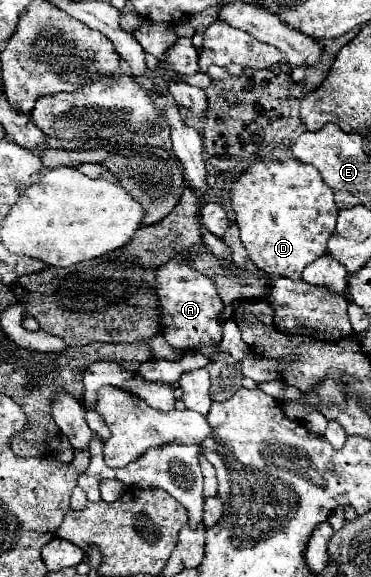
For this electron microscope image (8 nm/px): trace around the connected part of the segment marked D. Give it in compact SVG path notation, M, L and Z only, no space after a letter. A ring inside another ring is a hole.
M299 160L255 162L231 186L231 204L235 210L235 224L241 232L241 242L257 268L273 278L285 276L293 280L299 280L303 268L327 252L327 240L335 232L335 220L339 214L333 202L333 190L323 182L321 174L313 166Z

